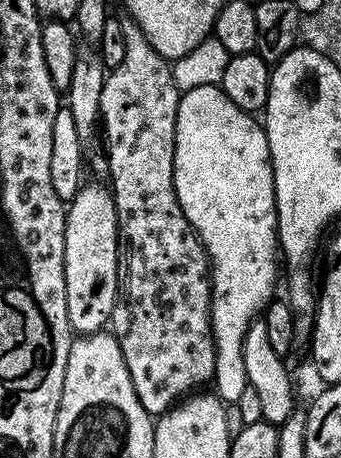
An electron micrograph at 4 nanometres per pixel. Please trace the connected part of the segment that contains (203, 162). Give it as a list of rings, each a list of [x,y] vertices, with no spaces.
[[[203,85],[199,89],[191,89],[182,94],[179,101],[179,113],[177,114],[177,128],[175,129],[175,193],[179,197],[179,205],[183,209],[187,221],[193,227],[195,234],[201,238],[201,244],[205,247],[205,254],[209,256],[213,285],[213,300],[209,310],[209,320],[213,326],[213,344],[215,345],[215,373],[211,383],[212,386],[217,386],[215,388],[217,398],[226,405],[236,405],[239,397],[243,397],[243,389],[249,387],[247,365],[243,365],[243,341],[247,335],[247,329],[264,312],[266,305],[274,298],[273,286],[277,283],[277,259],[279,263],[277,202],[275,201],[275,189],[273,188],[273,163],[269,160],[269,142],[265,136],[264,126],[258,120],[256,123],[253,119],[256,118],[250,112],[239,109],[239,105],[235,105],[235,101],[231,101],[231,97],[227,97],[227,93],[223,93],[220,86]]]

